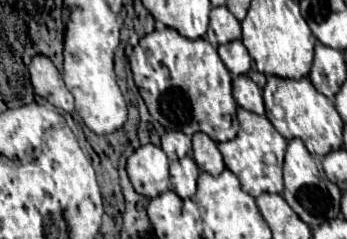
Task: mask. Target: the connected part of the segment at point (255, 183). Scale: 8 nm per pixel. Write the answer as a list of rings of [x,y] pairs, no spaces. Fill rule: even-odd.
[[[238,108],[238,122],[240,130],[236,138],[218,144],[226,168],[238,176],[242,190],[254,198],[258,198],[264,192],[282,192],[284,190],[282,162],[284,162],[284,150],[288,146],[286,138],[272,126],[272,122],[266,116],[258,116],[244,108]]]

